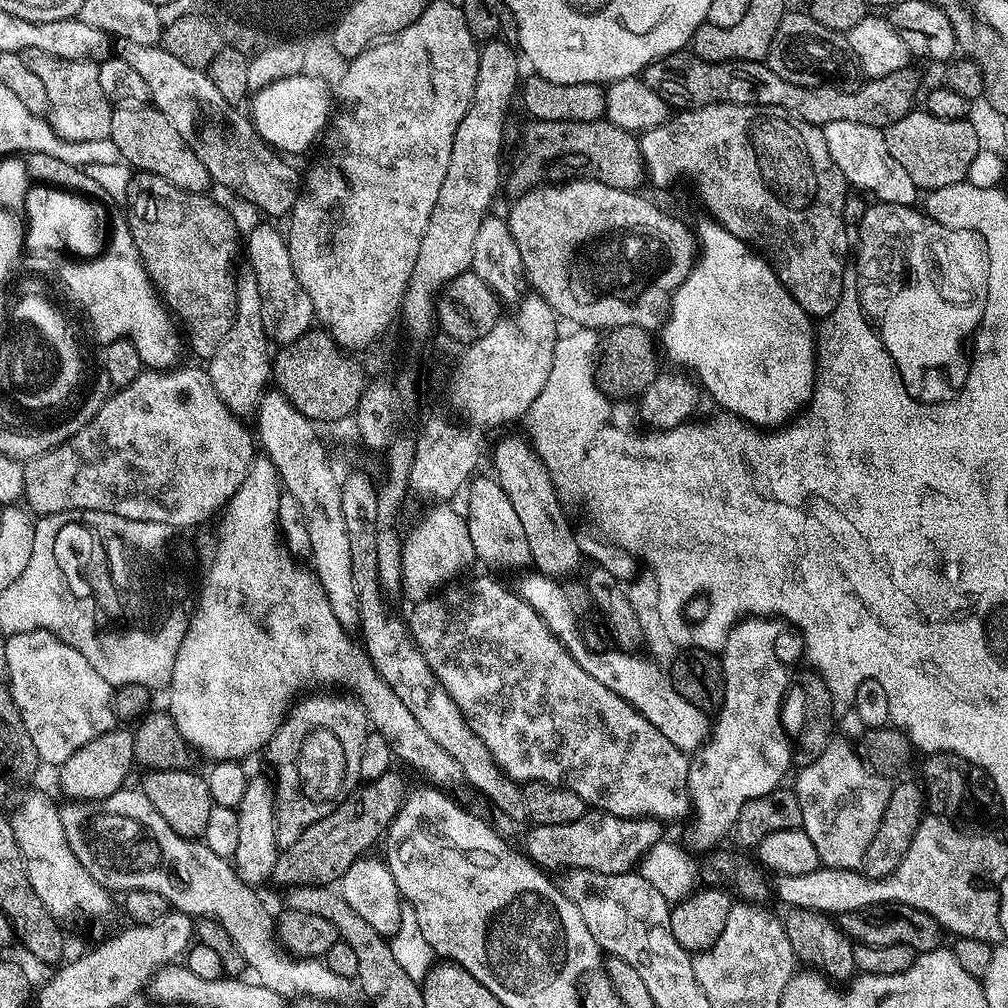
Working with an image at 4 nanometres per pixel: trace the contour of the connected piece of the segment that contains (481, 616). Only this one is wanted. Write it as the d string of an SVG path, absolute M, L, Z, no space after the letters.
M480 576L477 580L467 580L453 582L429 600L413 603L411 605L412 613L407 613L406 623L422 658L426 658L426 662L432 673L437 676L438 682L442 684L450 698L457 703L458 710L464 715L470 730L486 744L486 749L490 750L494 761L505 775L517 782L537 780L543 784L554 784L557 788L570 790L574 794L578 794L578 798L582 798L589 809L600 814L625 818L647 818L659 822L684 820L687 816L689 819L693 809L688 789L689 757L686 753L674 746L665 735L660 734L646 718L636 712L617 694L611 693L597 680L590 678L590 674L586 674L586 670L582 670L582 666L578 666L578 662L574 662L572 655L562 647L554 633L546 626L546 622L542 622L539 614L509 587L508 589L503 588L498 581L491 580L488 576Z

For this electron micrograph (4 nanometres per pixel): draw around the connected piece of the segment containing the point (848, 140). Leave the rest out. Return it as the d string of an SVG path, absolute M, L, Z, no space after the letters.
M830 122L823 125L826 138L826 150L830 150L830 158L842 170L853 189L864 194L876 195L875 199L882 204L915 205L918 189L914 178L906 174L905 168L886 150L886 138L881 129L874 126L862 126L862 122Z

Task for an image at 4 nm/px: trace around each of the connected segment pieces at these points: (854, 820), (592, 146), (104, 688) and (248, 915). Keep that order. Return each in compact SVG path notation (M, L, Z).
M833 742L820 756L809 759L808 764L796 776L794 791L798 798L798 806L802 806L802 827L804 833L814 842L814 850L818 852L821 865L826 868L859 869L862 858L866 854L866 846L870 846L870 838L878 830L878 822L882 822L882 814L886 810L886 802L890 798L892 788L889 781L872 771L861 759L857 749L848 744Z
M607 118L594 122L546 122L529 119L528 125L520 132L520 141L516 144L516 153L512 156L512 165L507 165L502 180L503 195L515 198L526 194L531 188L551 185L553 182L570 180L593 180L602 182L611 188L639 189L640 179L645 179L644 157L640 154L640 141L633 133L614 126Z
M34 630L16 633L6 638L6 683L12 700L18 706L26 730L30 730L30 742L45 765L59 766L86 742L98 738L103 732L117 727L118 717L113 708L114 688L107 684L94 667L76 648L64 643L54 633Z
M121 790L110 794L101 800L73 799L68 805L61 807L60 821L66 834L66 842L70 850L74 850L74 858L90 870L90 874L103 888L116 894L130 890L154 890L154 894L162 894L169 905L177 912L184 912L193 918L212 919L223 926L233 940L234 946L240 952L247 971L253 972L255 979L264 987L269 987L275 993L291 997L292 988L300 996L313 996L316 1000L340 1000L354 992L353 981L342 978L330 970L320 958L297 958L280 943L278 939L278 924L275 919L268 917L266 909L260 905L253 889L238 878L235 867L227 859L207 848L206 844L196 838L179 836L150 806L150 798L139 790Z

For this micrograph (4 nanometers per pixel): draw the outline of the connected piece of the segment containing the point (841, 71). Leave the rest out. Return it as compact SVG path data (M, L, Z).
M807 11L785 12L782 23L770 42L767 61L770 70L794 86L830 86L834 90L858 90L862 83L860 64L848 45L843 32L835 32L818 22Z

